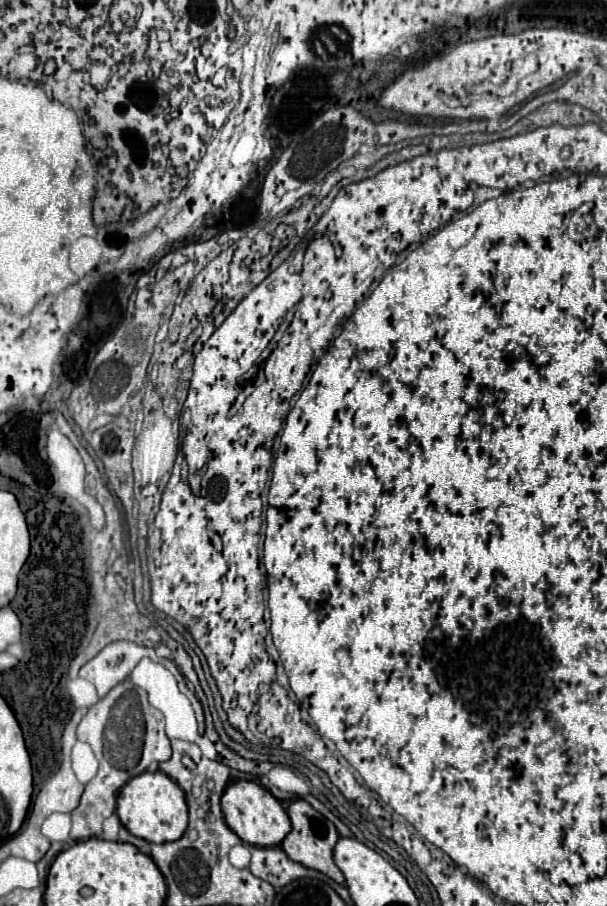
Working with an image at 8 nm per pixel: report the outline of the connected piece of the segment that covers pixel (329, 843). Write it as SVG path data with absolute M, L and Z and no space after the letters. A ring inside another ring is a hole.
M292 800L288 806L288 816L292 820L292 832L284 838L282 850L290 856L290 860L294 860L306 868L322 872L322 874L330 876L332 880L336 880L338 884L344 884L344 876L338 870L338 866L334 864L334 846L340 838L336 832L336 826L330 820L326 820L318 810L314 810L306 800Z

